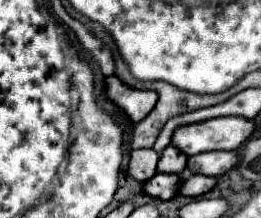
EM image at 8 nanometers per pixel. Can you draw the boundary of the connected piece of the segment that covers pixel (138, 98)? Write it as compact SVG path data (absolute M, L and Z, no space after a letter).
M117 76L105 78L105 96L107 96L107 100L111 100L115 106L119 106L127 114L131 124L141 122L153 110L155 102L157 102L155 92L131 90L125 84L121 84L121 80L117 80Z

